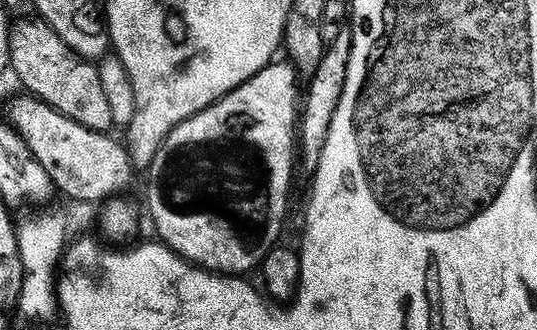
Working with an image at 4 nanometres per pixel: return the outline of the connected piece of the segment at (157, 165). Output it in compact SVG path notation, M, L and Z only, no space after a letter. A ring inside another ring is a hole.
M272 60L244 84L176 124L149 164L146 206L158 229L157 237L175 254L204 270L227 276L245 275L245 270L261 267L268 251L279 241L286 201L290 198L290 177L294 170L296 174L300 75L289 61L278 61Z

